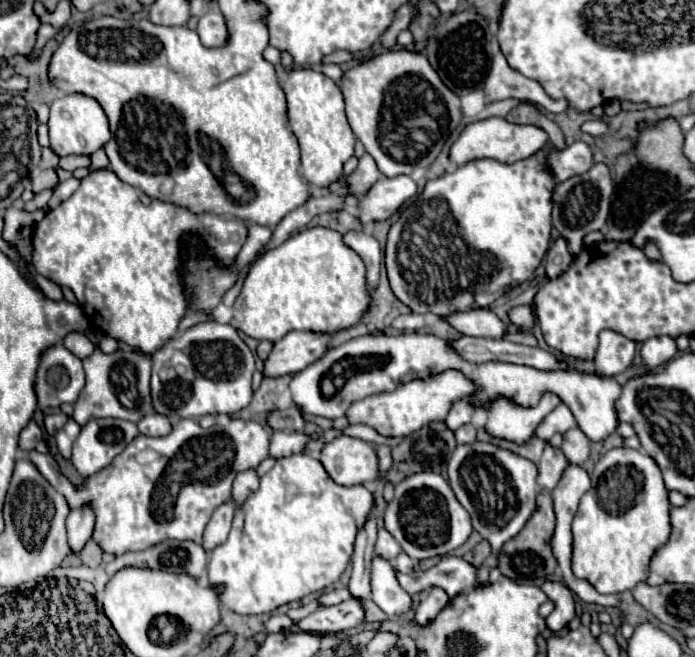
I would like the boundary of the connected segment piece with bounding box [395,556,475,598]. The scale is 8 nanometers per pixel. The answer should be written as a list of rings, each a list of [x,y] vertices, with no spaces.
[[[443,556],[437,566],[425,570],[421,576],[409,576],[399,570],[395,570],[395,576],[401,588],[409,594],[419,594],[423,590],[439,586],[447,592],[449,598],[453,598],[461,590],[471,590],[475,586],[475,568],[463,558],[455,556]]]

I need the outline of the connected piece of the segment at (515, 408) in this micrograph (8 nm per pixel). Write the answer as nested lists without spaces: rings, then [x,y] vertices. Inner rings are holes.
[[[545,392],[537,406],[531,408],[515,404],[511,398],[495,396],[495,400],[489,400],[483,406],[487,412],[487,424],[483,428],[493,438],[527,444],[533,438],[537,424],[559,404],[561,400],[553,392]]]

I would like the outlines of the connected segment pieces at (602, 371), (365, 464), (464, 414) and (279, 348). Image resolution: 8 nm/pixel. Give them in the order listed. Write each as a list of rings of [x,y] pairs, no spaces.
[[[603,330],[599,334],[599,348],[595,352],[595,374],[597,376],[615,376],[625,372],[635,356],[635,342],[627,340],[625,336]]]
[[[337,436],[323,446],[319,462],[341,486],[367,484],[379,478],[379,460],[375,448],[359,438]]]
[[[463,398],[463,400],[457,400],[457,402],[453,404],[453,408],[449,410],[449,416],[445,418],[447,428],[449,428],[449,430],[457,430],[459,426],[471,422],[473,412],[475,412],[475,406],[473,406],[469,400],[465,400],[465,398]]]
[[[289,332],[279,342],[275,342],[269,358],[265,360],[265,374],[267,376],[283,376],[283,374],[297,374],[303,368],[311,366],[315,360],[321,360],[329,350],[331,334],[323,332]]]

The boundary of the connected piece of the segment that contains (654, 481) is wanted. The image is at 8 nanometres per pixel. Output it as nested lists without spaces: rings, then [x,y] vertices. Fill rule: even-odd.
[[[631,448],[609,450],[595,464],[591,472],[591,490],[579,502],[573,520],[573,574],[589,580],[599,594],[621,594],[635,588],[635,584],[647,578],[653,552],[669,538],[669,510],[671,504],[655,460]],[[639,480],[641,494],[625,508],[627,488],[637,488]]]

